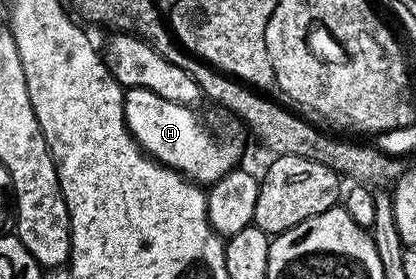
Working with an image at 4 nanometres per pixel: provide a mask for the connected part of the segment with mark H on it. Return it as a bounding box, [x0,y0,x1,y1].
[125,90,241,184]

